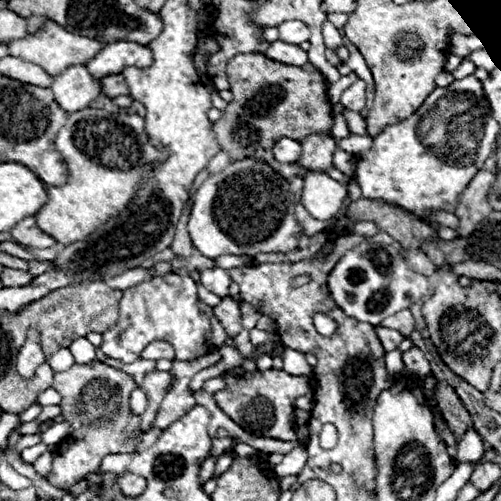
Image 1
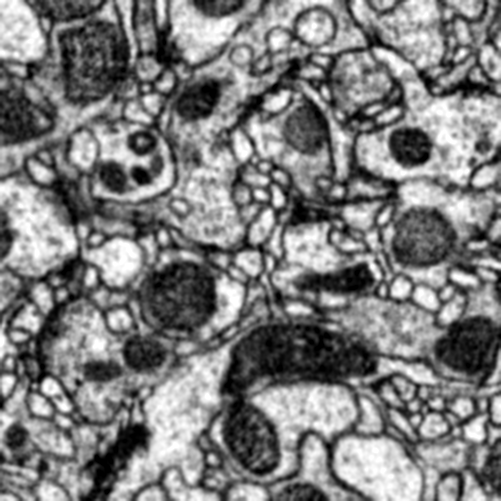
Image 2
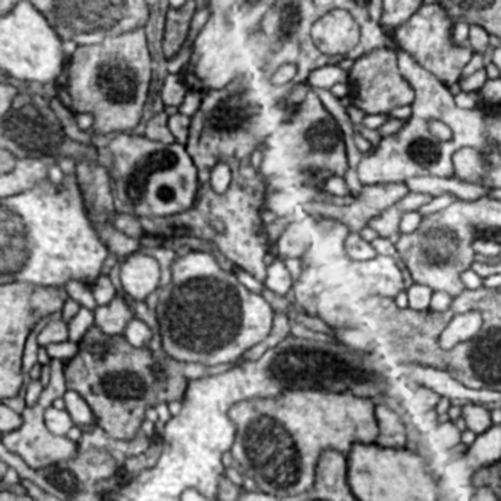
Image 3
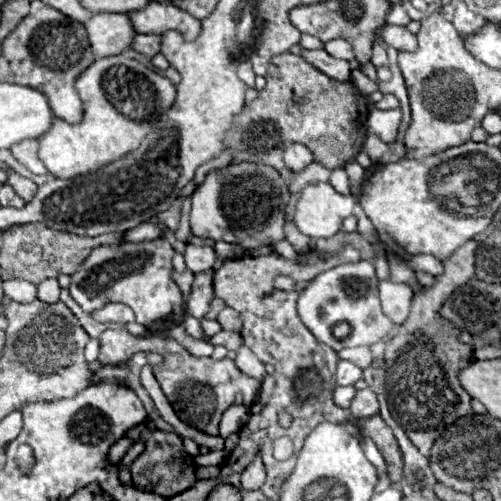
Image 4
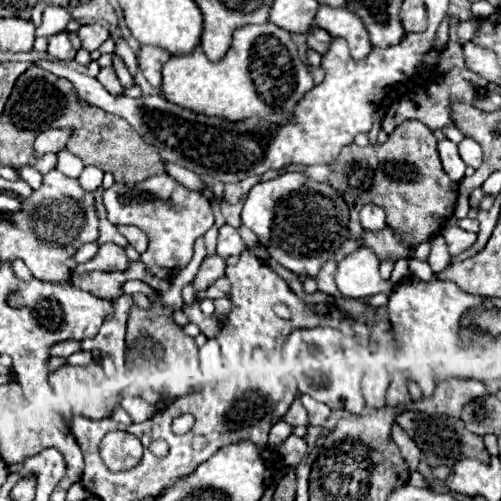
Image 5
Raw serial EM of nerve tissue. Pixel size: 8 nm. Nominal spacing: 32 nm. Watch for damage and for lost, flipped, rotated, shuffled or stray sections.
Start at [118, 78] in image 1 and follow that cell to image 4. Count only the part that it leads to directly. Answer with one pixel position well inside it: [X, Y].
[148, 45]

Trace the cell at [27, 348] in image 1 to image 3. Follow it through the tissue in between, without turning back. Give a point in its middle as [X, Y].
[463, 329]

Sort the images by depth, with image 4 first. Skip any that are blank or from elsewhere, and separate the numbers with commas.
4, 2, 5, 1, 3

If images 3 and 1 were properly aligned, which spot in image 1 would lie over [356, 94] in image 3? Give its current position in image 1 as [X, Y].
[258, 467]

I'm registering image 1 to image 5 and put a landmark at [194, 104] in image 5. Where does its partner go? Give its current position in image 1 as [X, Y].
[86, 224]

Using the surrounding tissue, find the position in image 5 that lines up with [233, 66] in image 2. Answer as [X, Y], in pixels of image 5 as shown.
[210, 432]

